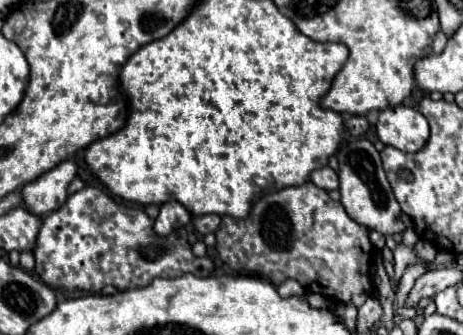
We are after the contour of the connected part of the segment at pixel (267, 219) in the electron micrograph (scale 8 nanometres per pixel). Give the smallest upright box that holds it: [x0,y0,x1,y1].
[215,181,375,307]

